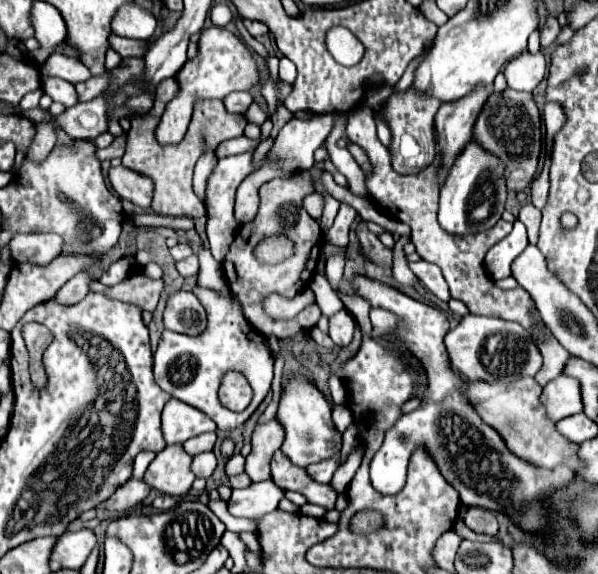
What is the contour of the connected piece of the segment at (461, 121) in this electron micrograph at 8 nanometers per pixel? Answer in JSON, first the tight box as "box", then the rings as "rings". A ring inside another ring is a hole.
{"box":[434,87,492,185],"rings":[[[486,87],[478,89],[478,93],[470,93],[470,97],[462,97],[462,101],[454,101],[454,105],[440,105],[434,119],[442,151],[440,185],[444,183],[448,169],[452,167],[466,141],[470,141],[474,121],[478,119],[478,113],[482,111],[482,105],[486,103],[486,97],[490,93],[492,91]]]}

